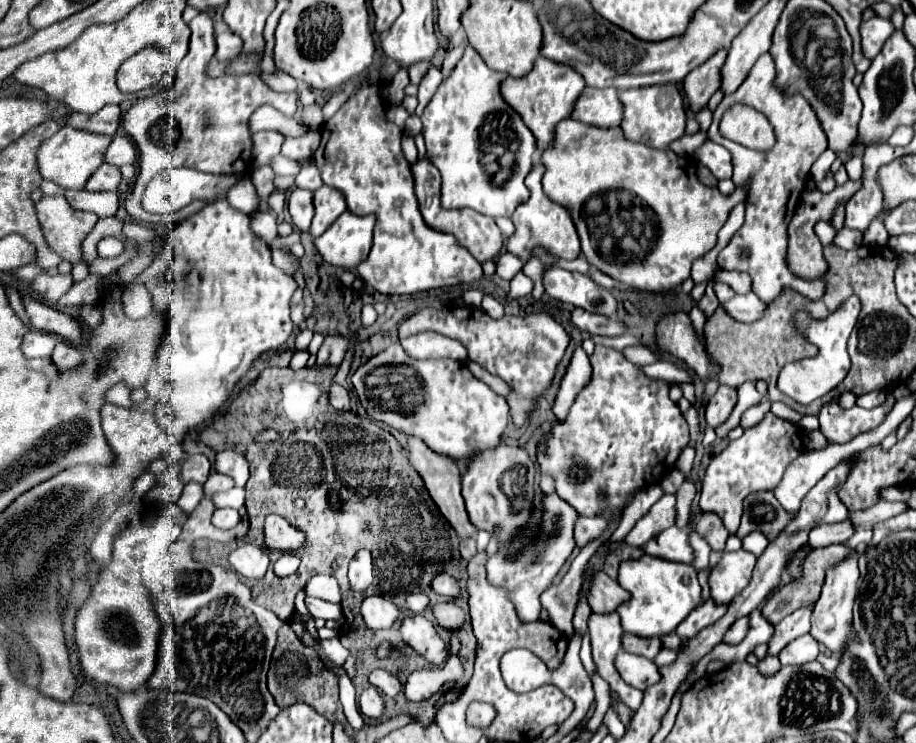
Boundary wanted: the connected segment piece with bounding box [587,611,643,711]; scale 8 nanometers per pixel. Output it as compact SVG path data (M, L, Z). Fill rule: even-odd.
M613 611L609 615L589 615L589 629L591 647L593 647L593 661L597 665L599 675L609 683L613 691L619 693L621 701L631 709L637 711L643 699L643 691L629 687L613 667L613 657L621 651L621 623L619 615Z

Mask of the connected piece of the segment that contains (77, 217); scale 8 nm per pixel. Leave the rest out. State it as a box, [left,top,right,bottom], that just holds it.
[37,195,99,263]

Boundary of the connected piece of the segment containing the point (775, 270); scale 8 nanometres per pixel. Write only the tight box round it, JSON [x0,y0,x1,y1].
[709,53,827,303]

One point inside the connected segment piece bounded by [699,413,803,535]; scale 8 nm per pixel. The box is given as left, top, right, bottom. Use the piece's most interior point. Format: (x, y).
(756, 461)

